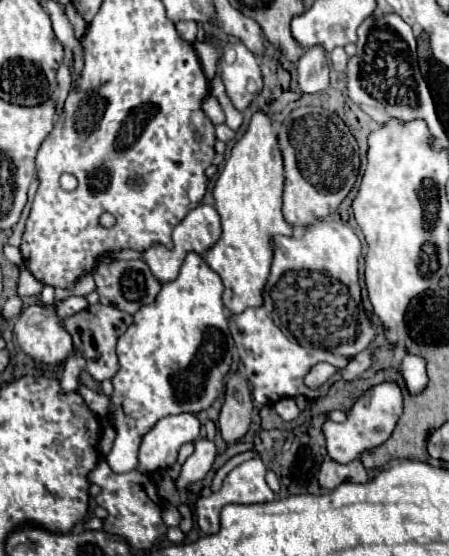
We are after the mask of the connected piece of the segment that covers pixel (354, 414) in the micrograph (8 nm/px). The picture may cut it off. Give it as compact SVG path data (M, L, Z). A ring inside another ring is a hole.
M383 382L383 384L367 390L353 404L353 408L349 410L347 420L343 424L330 420L323 424L322 430L325 432L325 440L327 440L329 458L339 464L347 464L351 460L357 460L361 456L361 452L381 446L391 436L401 412L403 412L403 398L401 398L401 388L395 382ZM326 423L331 423L331 428L327 428Z

